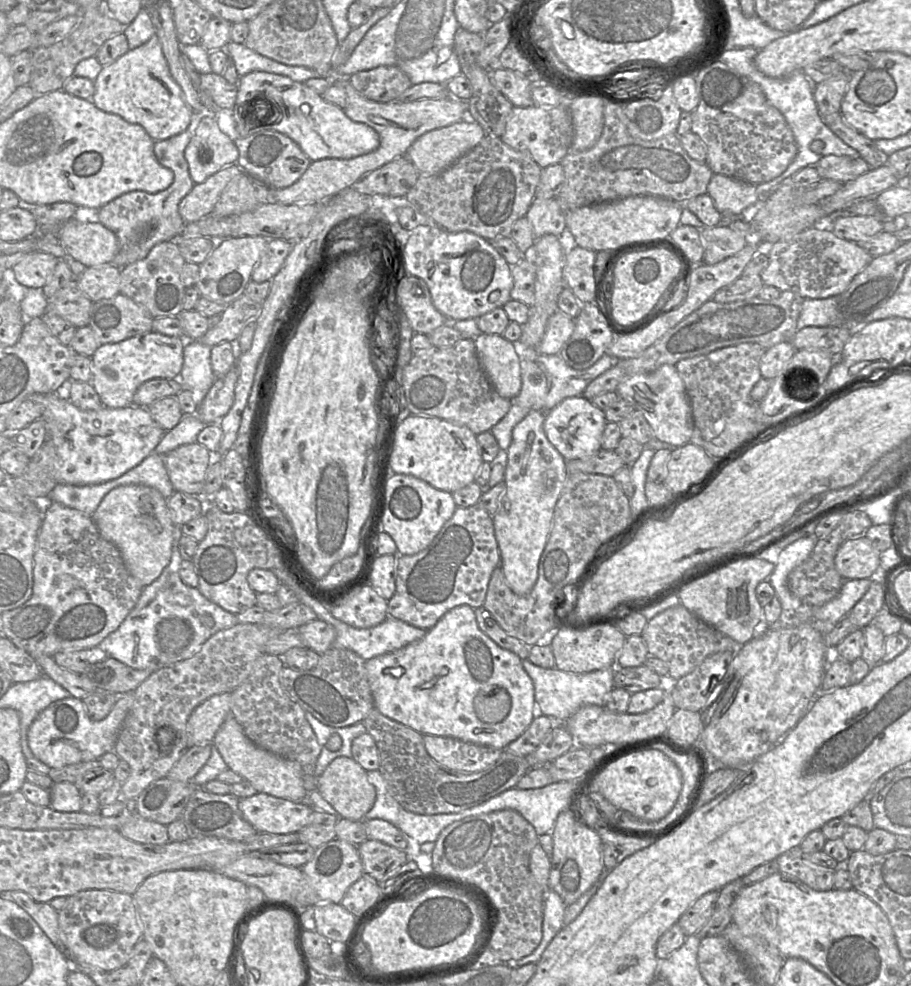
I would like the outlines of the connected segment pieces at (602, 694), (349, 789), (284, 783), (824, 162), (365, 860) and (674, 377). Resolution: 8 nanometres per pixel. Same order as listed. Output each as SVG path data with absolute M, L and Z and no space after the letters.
M529 659L521 661L522 666L531 678L534 686L534 699L538 712L558 722L565 722L580 707L585 705L605 706L607 696L614 689L612 665L588 673L564 672L556 667L542 668L534 665Z
M337 757L326 767L318 777L316 790L337 811L339 818L351 821L364 820L376 798L366 771L347 757Z
M231 711L216 732L213 744L221 753L229 769L248 780L257 792L289 799L294 802L302 802L307 795L308 792L304 787L304 772L301 764L257 746L245 734Z
M828 155L815 165L822 179L830 179L846 183L869 171L870 166L862 158L850 156Z
M367 839L357 848L363 865L363 874L370 876L377 882L407 861L404 850L394 848L377 840Z
M664 364L652 372L632 375L619 383L616 392L642 413L655 439L673 448L690 442L694 430L692 409L684 382L675 365Z

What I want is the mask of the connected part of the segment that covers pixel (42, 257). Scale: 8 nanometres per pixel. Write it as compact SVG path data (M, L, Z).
M41 251L24 256L13 268L18 283L30 288L43 288L53 273L58 258Z

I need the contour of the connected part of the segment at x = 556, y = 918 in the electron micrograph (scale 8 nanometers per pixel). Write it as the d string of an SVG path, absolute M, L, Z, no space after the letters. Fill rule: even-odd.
M549 889L547 890L545 901L544 901L544 915L543 915L543 925L542 925L542 939L538 947L530 955L516 961L516 962L506 962L511 963L514 968L519 968L529 963L538 963L544 950L553 940L553 938L558 934L558 932L564 927L564 914L567 905L564 903L562 898L555 891Z

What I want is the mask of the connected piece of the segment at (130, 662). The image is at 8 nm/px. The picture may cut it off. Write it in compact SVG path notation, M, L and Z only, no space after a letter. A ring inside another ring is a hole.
M176 530L173 532L170 563L152 584L143 588L137 604L120 626L98 645L108 657L133 669L156 671L189 659L201 650L212 635L238 624L235 614L208 600L198 588L188 586L182 581L179 570L183 559L178 541L174 540L175 533ZM203 614L213 617L212 627L206 627L200 622L199 617Z

